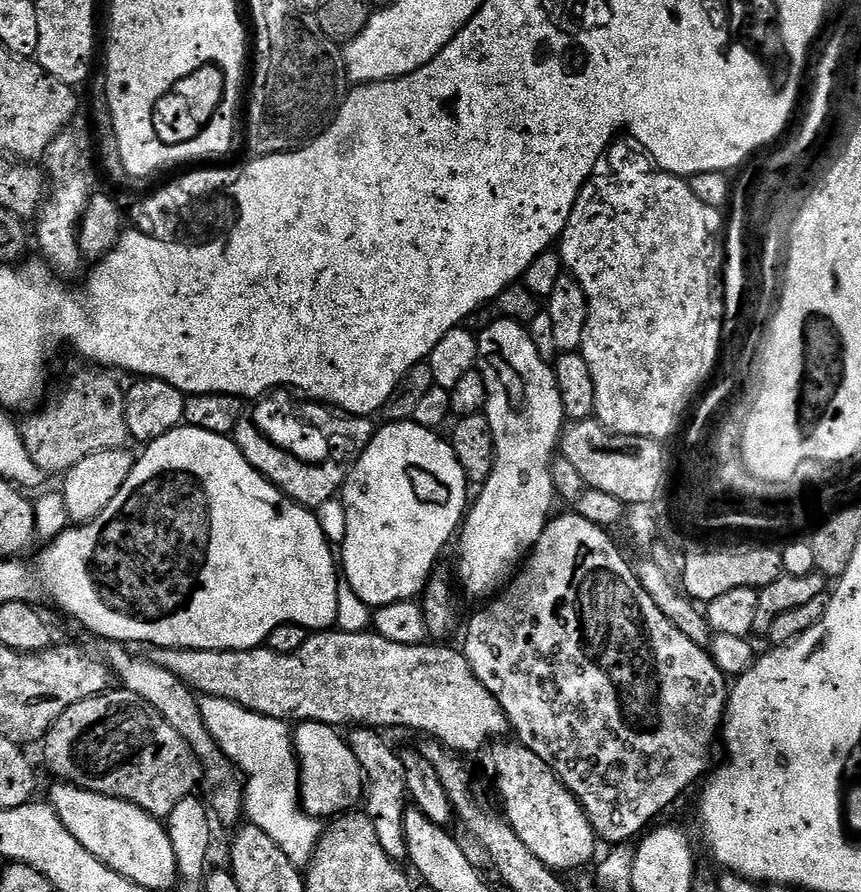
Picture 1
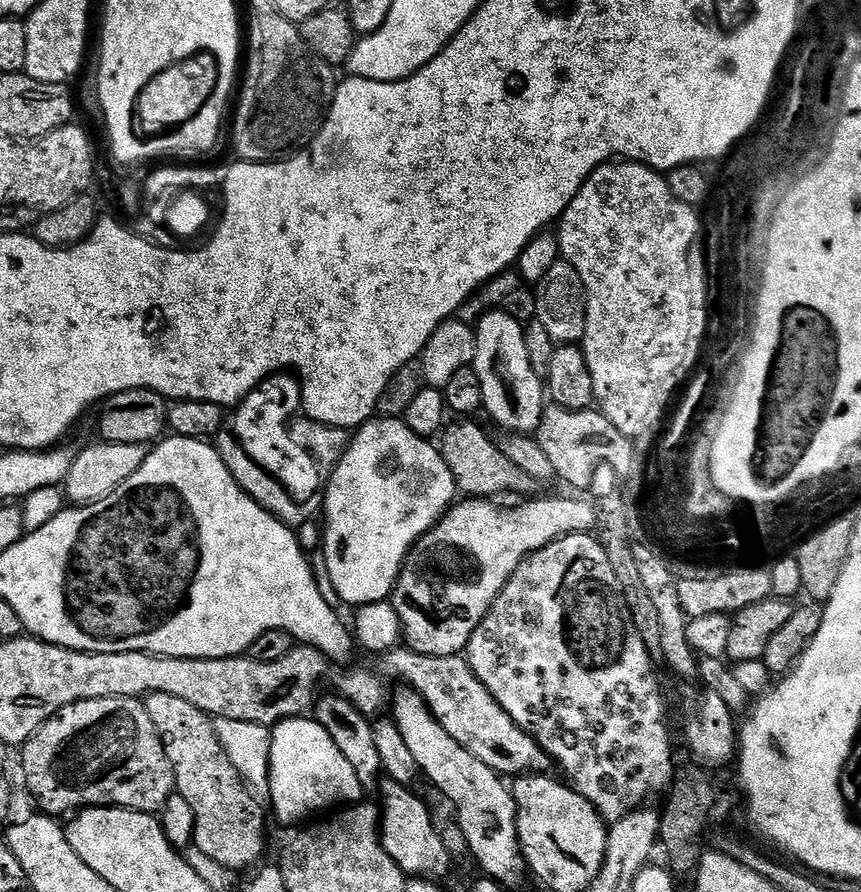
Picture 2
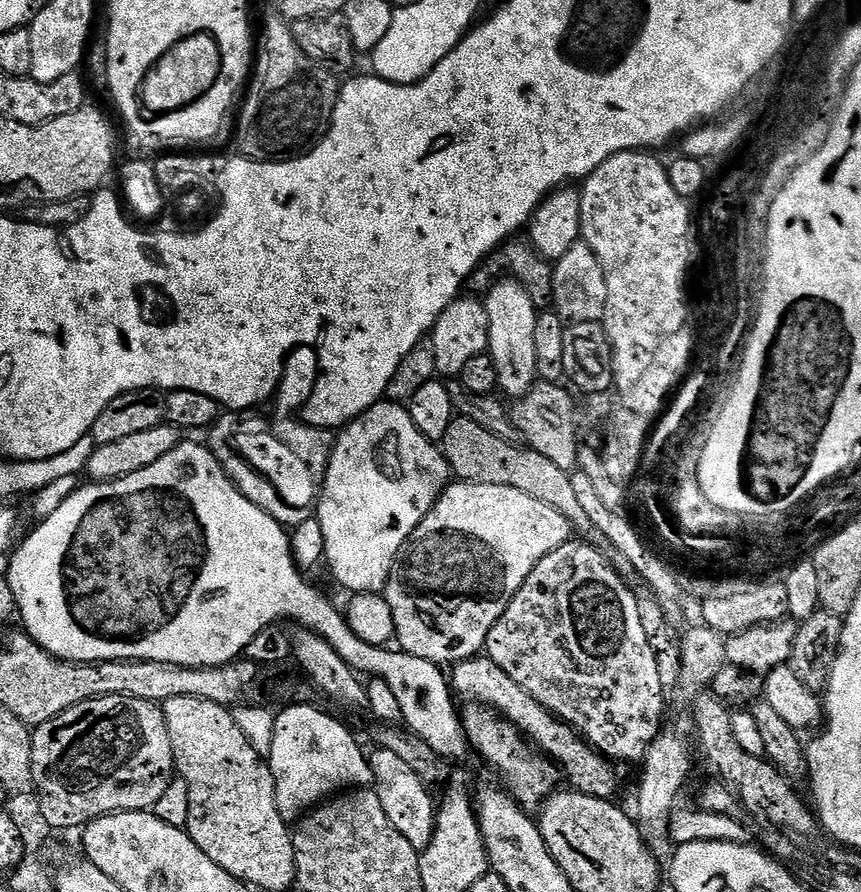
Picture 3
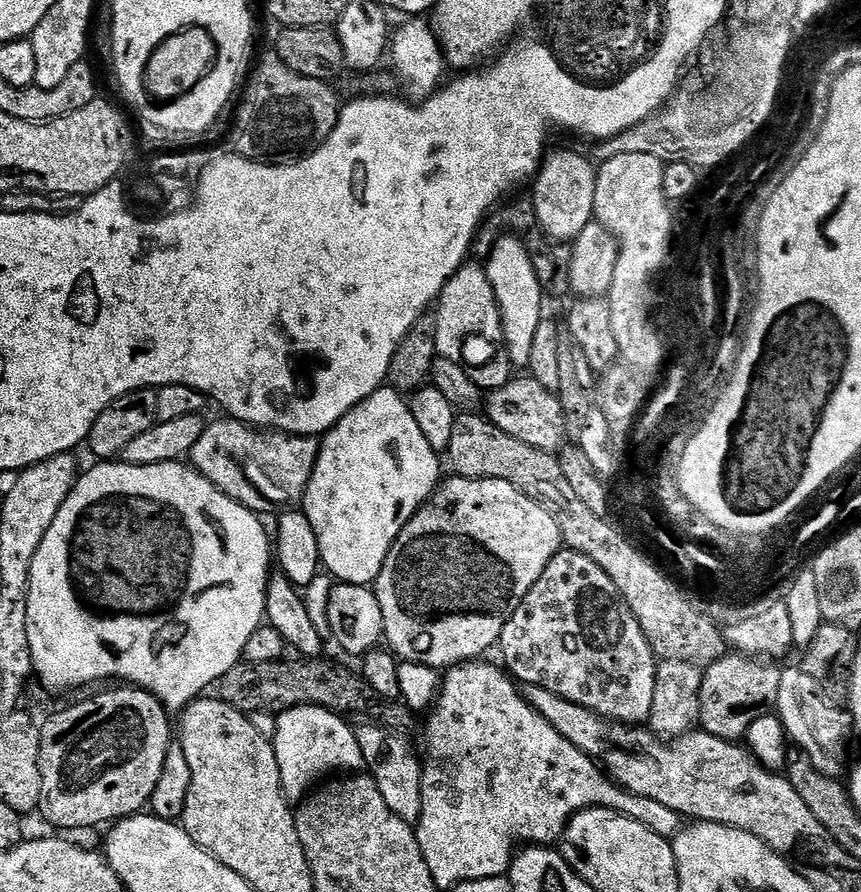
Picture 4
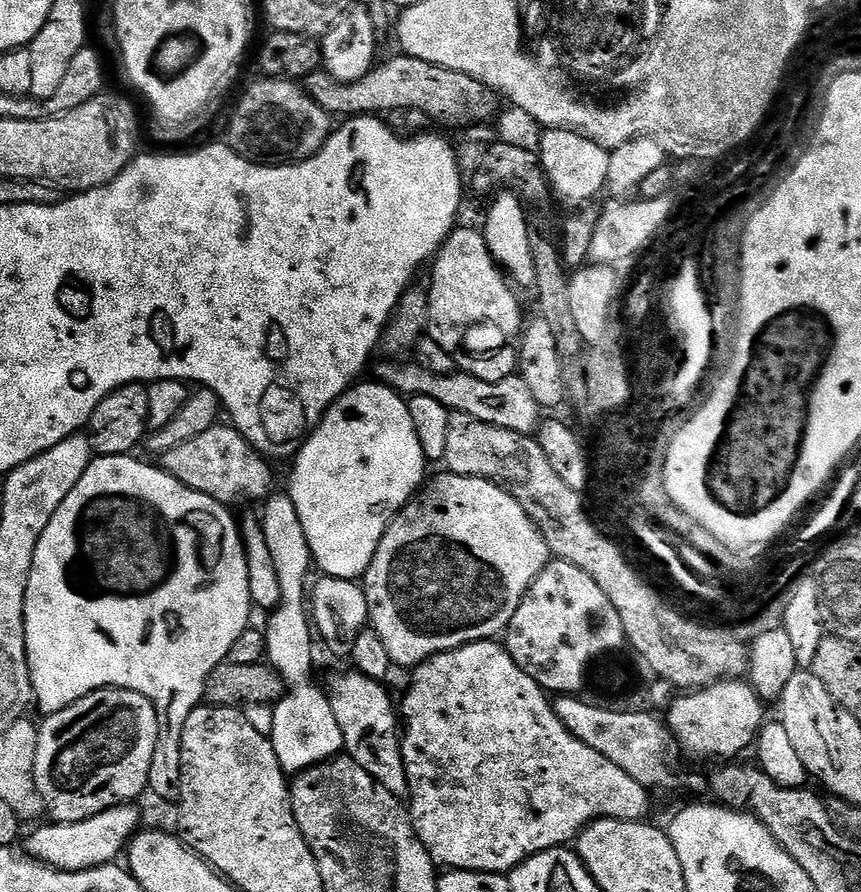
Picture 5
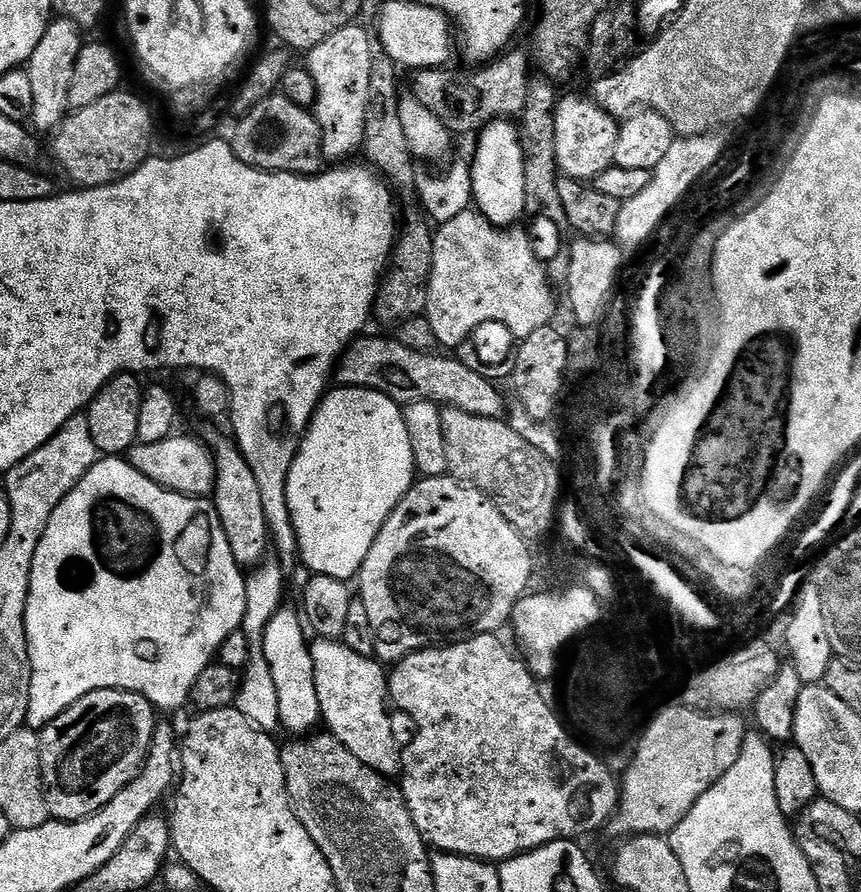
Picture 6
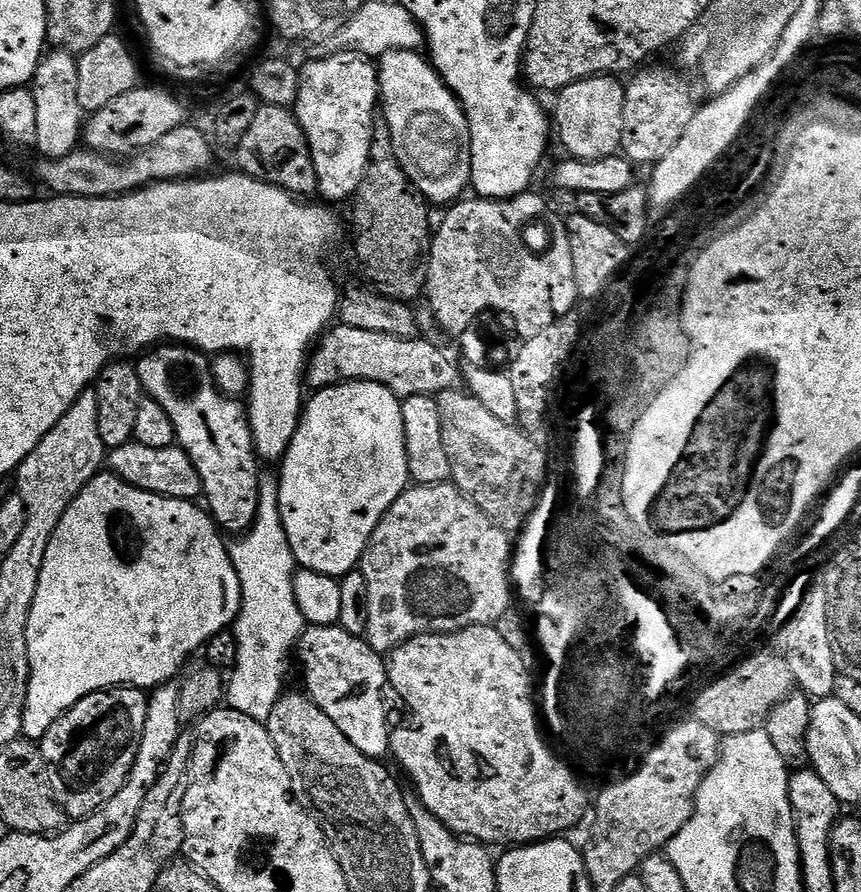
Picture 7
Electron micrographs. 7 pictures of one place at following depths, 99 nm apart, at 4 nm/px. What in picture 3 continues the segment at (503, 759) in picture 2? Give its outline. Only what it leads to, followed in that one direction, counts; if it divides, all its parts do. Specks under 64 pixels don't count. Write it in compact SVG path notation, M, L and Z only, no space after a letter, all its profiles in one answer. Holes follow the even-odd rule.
M487 656L472 657L460 661L450 672L450 684L455 693L470 696L472 700L496 709L526 735L531 743L557 765L575 791L583 796L599 800L612 800L620 788L620 772L617 765L603 752L598 752L575 728L560 719L551 709L542 706L520 683L507 674Z

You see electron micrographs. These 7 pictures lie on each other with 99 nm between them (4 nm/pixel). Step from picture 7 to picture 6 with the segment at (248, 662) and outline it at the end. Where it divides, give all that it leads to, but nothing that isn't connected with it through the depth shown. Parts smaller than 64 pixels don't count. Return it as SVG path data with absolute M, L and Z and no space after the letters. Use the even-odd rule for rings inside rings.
M268 560L253 569L245 579L246 610L241 631L244 631L251 642L251 660L241 675L240 690L236 696L235 707L257 728L272 734L279 729L280 711L278 710L278 692L275 689L274 678L270 673L270 666L264 654L264 632L269 620L283 605L285 571L277 561Z

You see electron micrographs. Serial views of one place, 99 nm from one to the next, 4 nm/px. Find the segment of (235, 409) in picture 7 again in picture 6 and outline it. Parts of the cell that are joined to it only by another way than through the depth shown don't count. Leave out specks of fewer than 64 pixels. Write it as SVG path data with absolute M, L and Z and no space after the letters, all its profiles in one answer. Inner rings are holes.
M212 432L206 436L206 443L211 448L212 457L216 463L214 493L216 513L222 522L222 530L226 530L226 542L230 542L234 562L238 562L242 570L253 570L265 562L270 552L266 510L262 510L262 494L258 491L254 470L250 470L246 458L236 447L235 439L225 436L220 432Z

